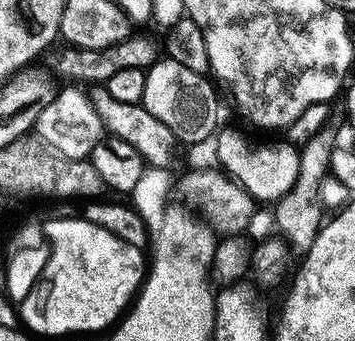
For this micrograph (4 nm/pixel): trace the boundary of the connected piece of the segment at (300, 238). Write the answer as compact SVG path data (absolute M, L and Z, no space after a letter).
M327 128L310 138L308 142L302 143L299 151L300 172L297 174L296 184L289 193L274 203L275 226L280 230L276 231L286 239L292 251L295 249L299 250L298 252L305 252L313 244L319 227L325 221L325 208L319 201L319 185L323 178L328 177L330 154L336 146L337 141Z

